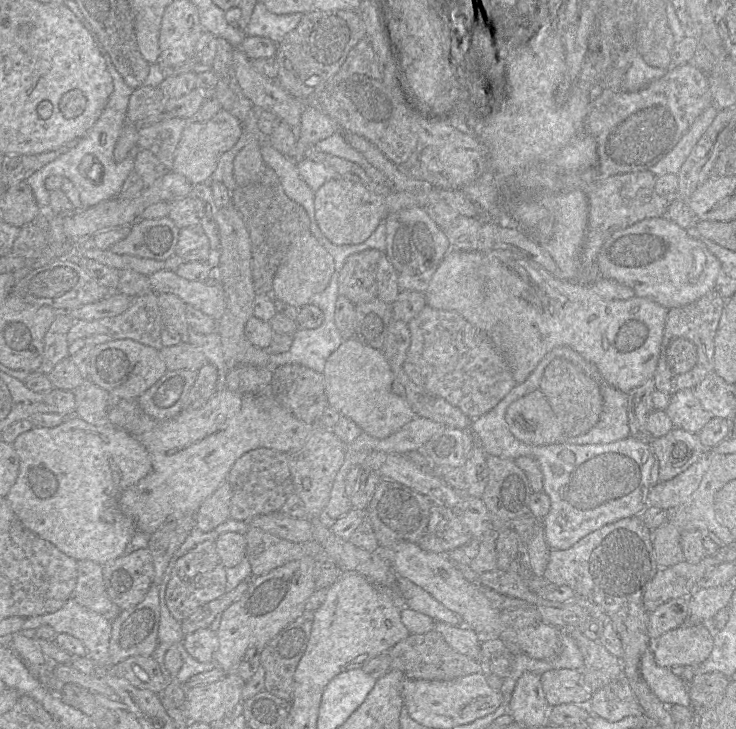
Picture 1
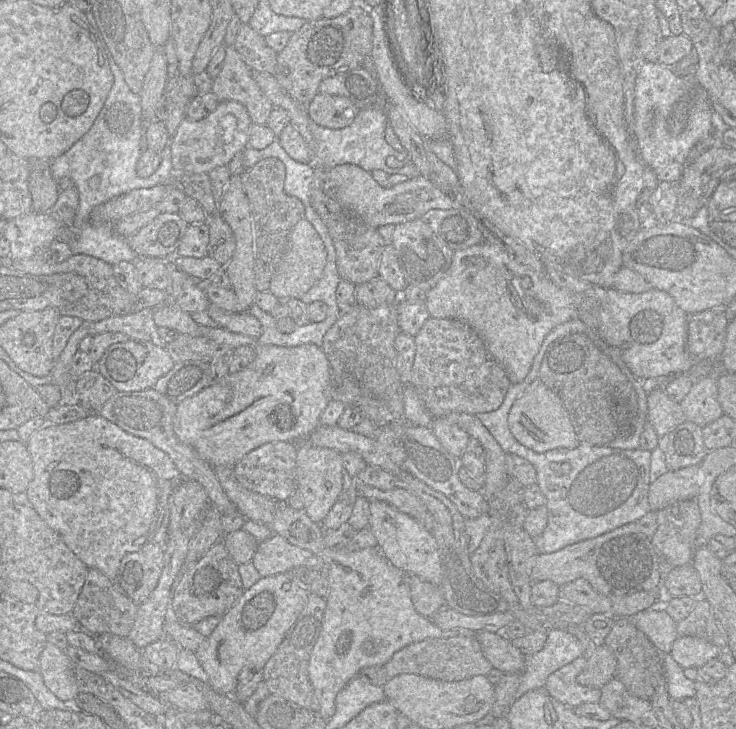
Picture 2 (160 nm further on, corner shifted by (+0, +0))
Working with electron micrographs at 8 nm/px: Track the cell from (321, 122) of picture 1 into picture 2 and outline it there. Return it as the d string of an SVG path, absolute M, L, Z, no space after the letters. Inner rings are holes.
M318 93L307 111L319 126L343 129L352 124L360 110L346 97Z

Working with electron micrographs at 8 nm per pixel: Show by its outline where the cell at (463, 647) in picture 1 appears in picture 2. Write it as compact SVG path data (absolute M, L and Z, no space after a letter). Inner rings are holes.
M477 631L474 637L494 669L503 673L522 673L525 656L511 641L502 638L498 633L488 631Z

